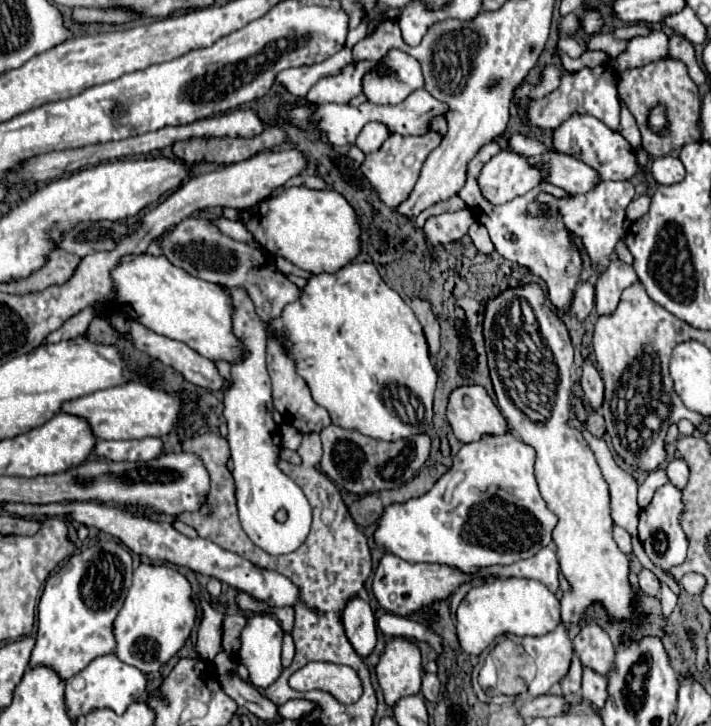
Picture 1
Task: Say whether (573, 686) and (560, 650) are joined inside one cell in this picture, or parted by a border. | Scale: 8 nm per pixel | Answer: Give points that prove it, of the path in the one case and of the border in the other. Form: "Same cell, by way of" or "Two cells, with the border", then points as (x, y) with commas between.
Two cells, with the border (558, 685), (561, 683), (561, 680), (565, 677), (565, 674), (567, 674), (567, 672), (569, 671), (570, 663), (572, 662), (572, 657), (575, 654)

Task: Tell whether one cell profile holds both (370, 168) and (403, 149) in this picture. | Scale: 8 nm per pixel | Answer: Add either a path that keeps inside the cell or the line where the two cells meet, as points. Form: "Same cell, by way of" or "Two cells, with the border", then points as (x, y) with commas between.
Same cell, by way of (391, 170)

